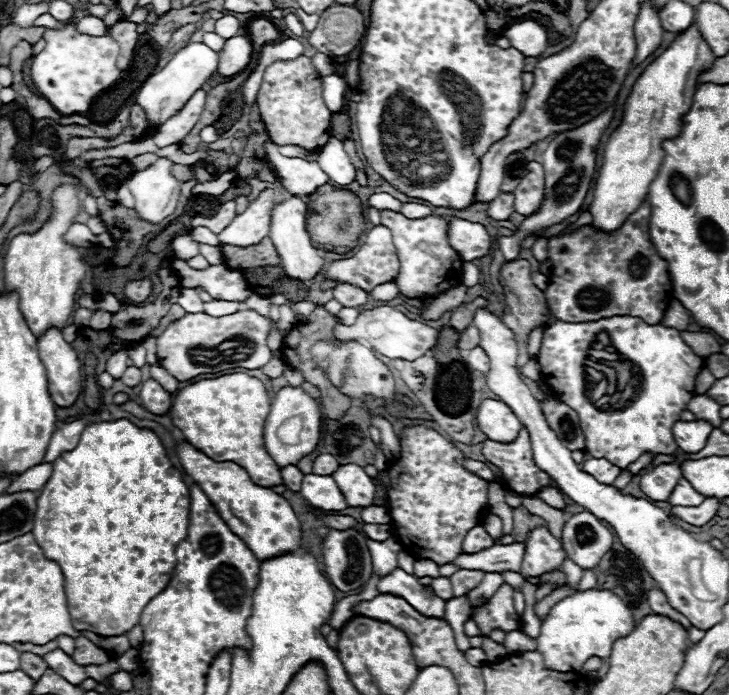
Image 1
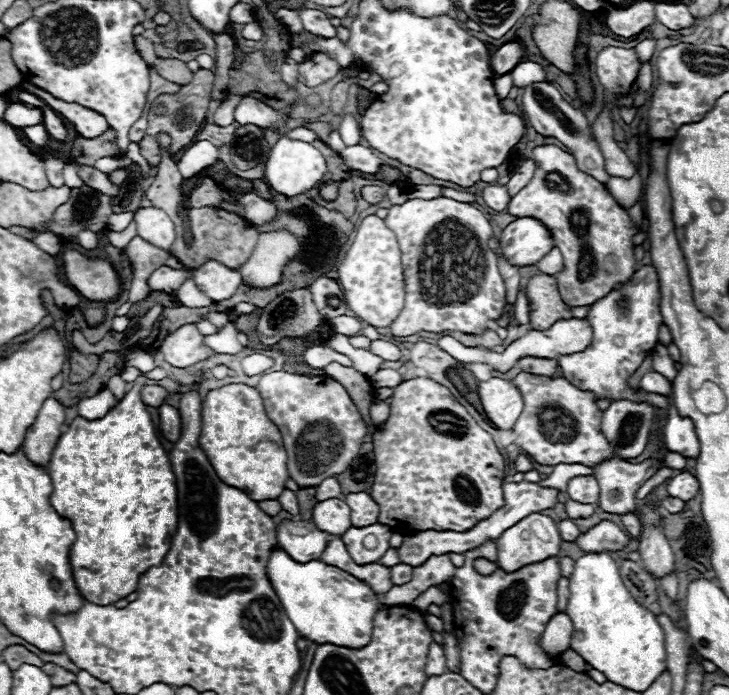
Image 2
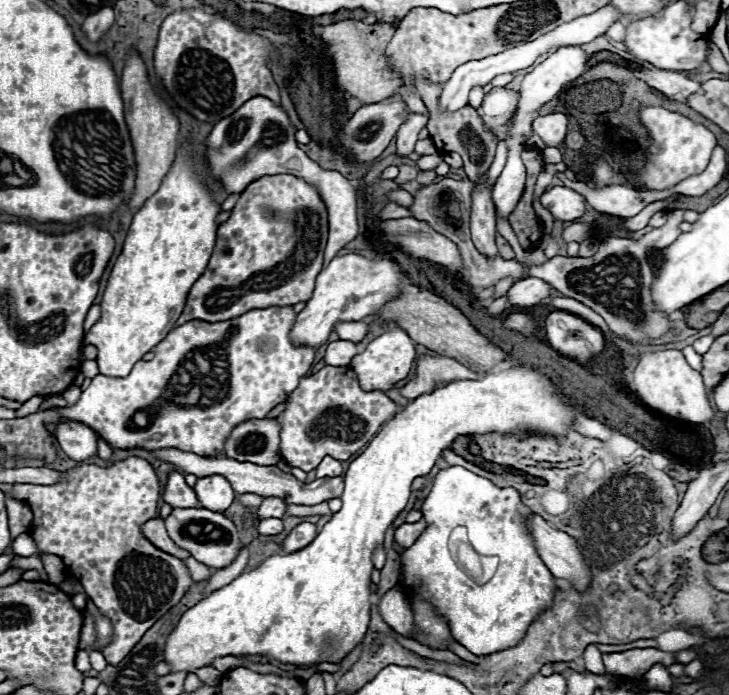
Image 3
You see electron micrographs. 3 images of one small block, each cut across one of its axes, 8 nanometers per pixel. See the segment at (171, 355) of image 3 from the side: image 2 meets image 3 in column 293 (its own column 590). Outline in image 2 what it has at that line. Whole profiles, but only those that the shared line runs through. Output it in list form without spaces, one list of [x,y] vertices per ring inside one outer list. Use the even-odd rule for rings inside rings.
[[[642,266],[630,282],[594,302],[586,314],[586,320],[592,326],[592,342],[578,354],[556,358],[562,376],[582,390],[590,390],[600,400],[648,402],[648,392],[640,388],[634,392],[628,380],[658,342],[658,330],[662,324],[660,298],[660,282],[654,266]]]

